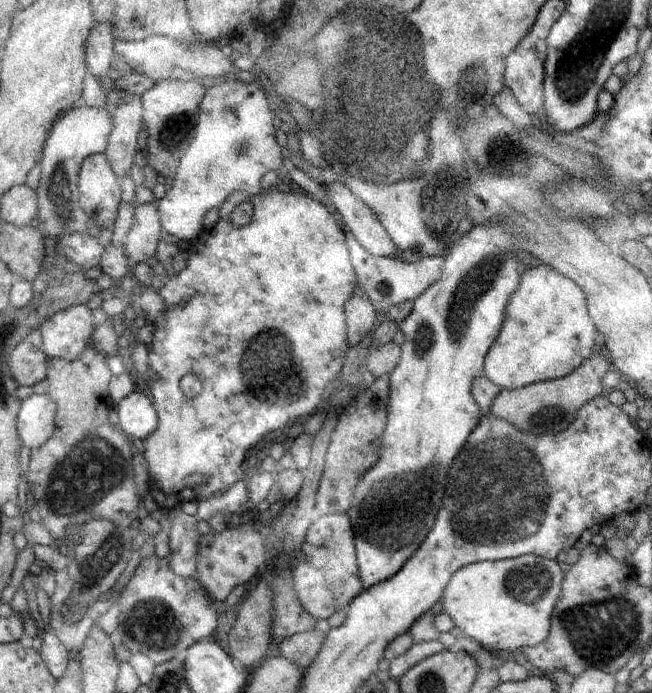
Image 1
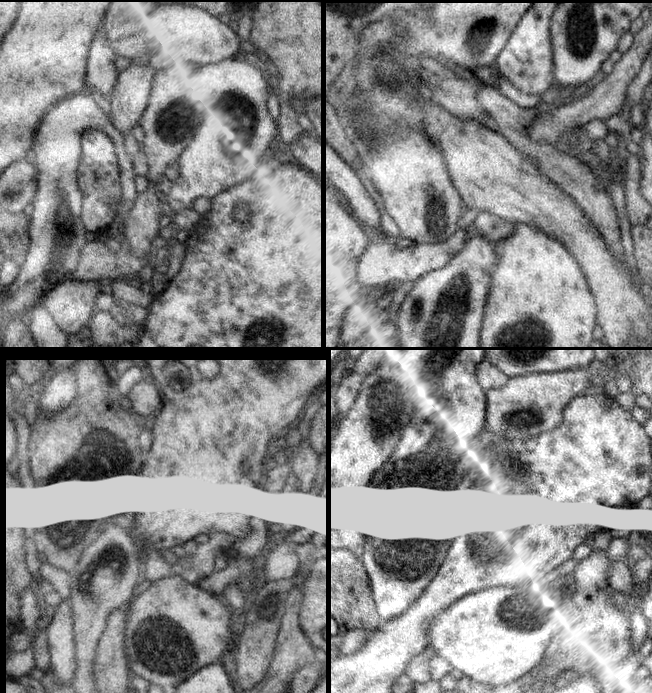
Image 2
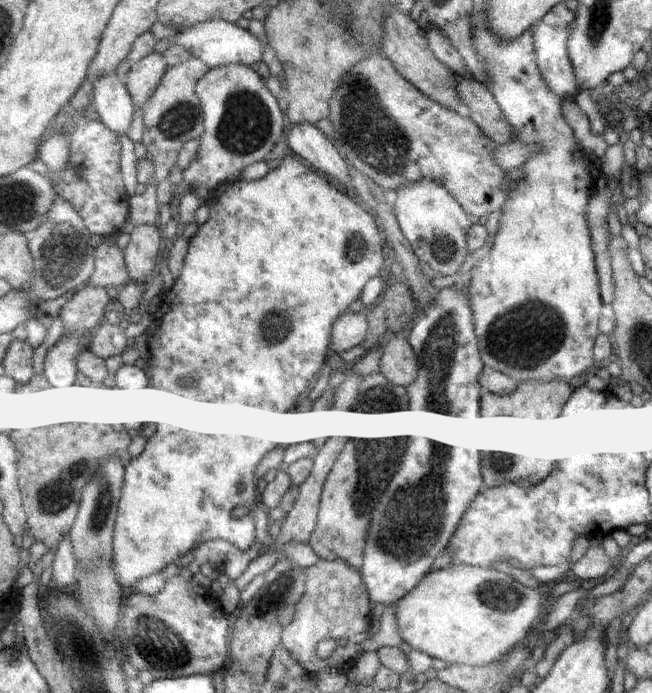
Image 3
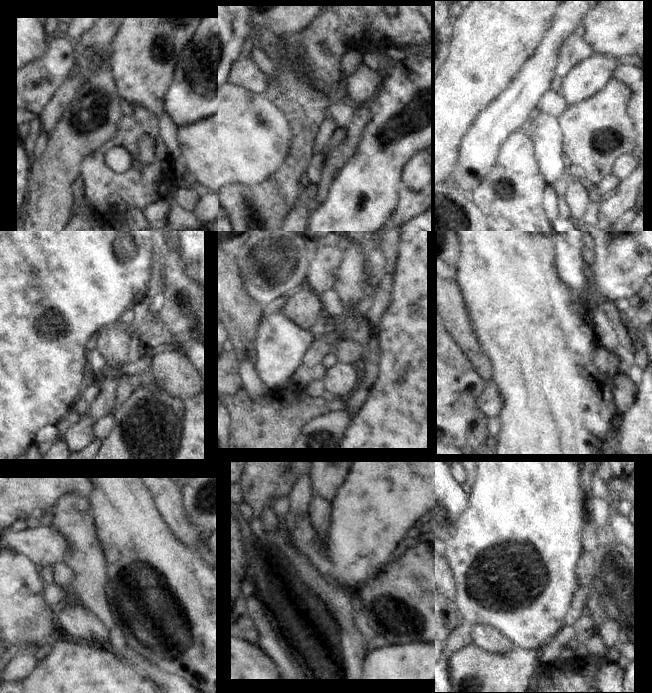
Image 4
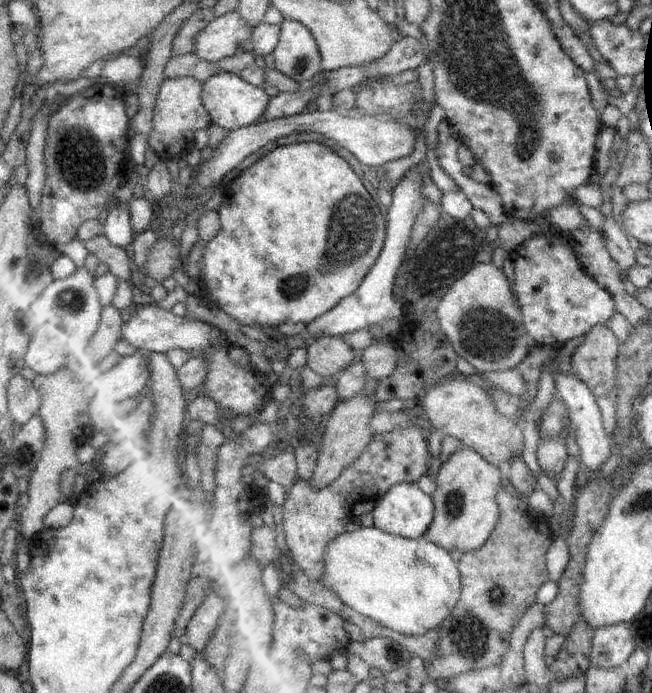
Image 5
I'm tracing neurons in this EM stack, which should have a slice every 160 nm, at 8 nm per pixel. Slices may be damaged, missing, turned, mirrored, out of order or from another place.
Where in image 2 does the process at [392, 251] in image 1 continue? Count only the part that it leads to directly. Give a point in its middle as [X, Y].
[312, 153]

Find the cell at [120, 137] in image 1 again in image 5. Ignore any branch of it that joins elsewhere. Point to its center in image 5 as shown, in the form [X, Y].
[220, 40]

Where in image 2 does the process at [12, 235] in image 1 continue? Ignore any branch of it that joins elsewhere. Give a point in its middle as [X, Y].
[10, 229]

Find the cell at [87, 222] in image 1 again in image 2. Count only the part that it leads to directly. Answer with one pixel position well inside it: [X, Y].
[57, 231]

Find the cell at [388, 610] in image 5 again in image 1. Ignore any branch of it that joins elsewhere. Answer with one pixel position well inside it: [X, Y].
[508, 605]

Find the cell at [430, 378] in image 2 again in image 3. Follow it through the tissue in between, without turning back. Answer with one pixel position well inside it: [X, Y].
[424, 506]

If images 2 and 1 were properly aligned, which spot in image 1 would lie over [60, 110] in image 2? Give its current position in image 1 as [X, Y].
[62, 129]

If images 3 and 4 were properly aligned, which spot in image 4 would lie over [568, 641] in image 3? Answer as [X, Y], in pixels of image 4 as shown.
[346, 168]

